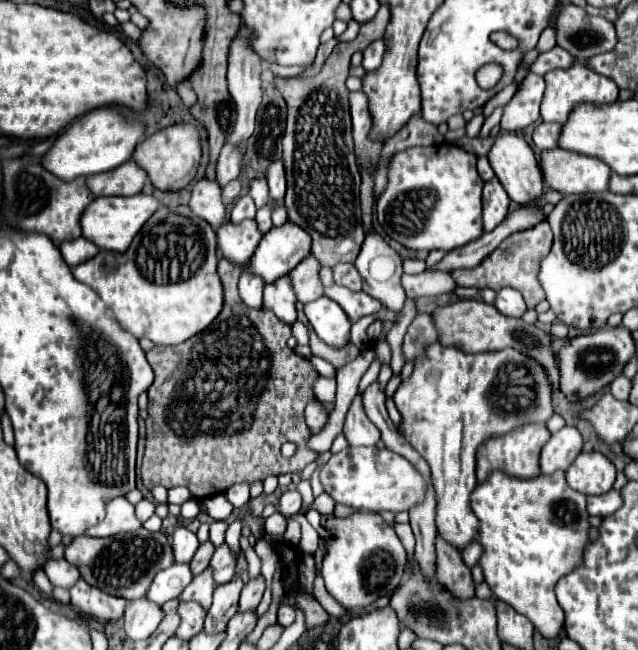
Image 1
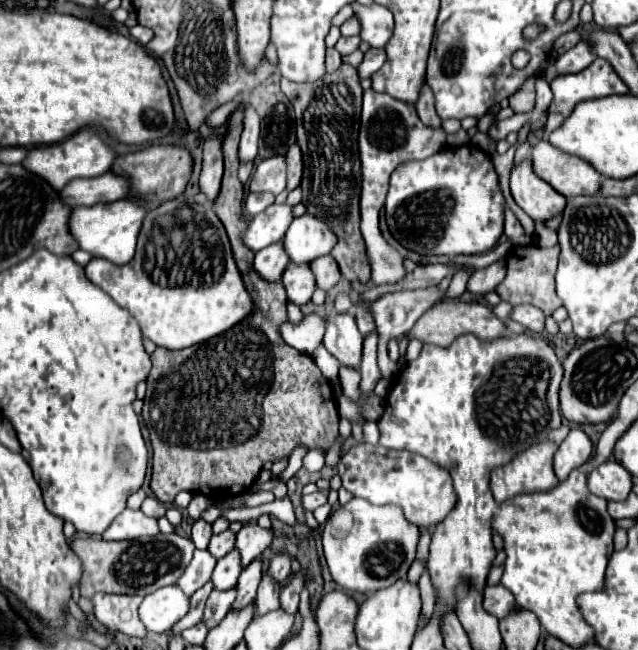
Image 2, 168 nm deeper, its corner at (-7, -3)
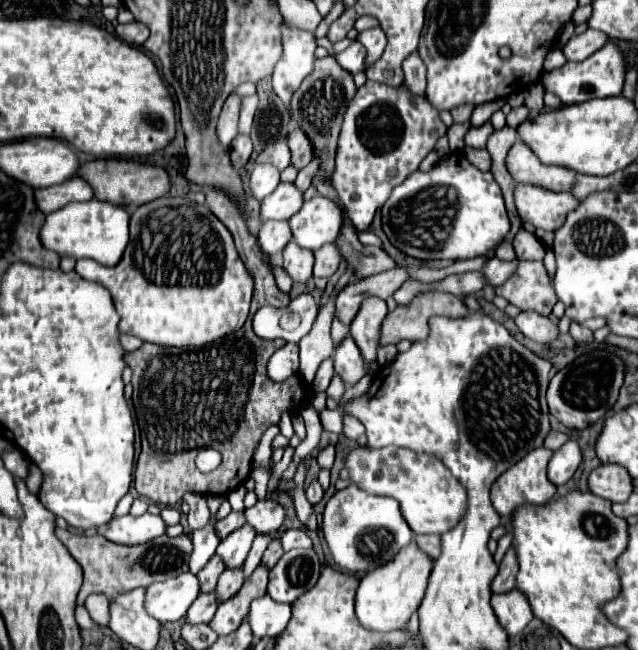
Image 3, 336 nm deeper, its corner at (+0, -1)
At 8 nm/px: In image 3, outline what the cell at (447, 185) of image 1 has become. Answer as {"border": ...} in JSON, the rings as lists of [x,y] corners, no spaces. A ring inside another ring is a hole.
{"border":[[[451,153],[441,159],[431,171],[417,169],[401,185],[391,191],[391,197],[381,209],[383,231],[387,239],[405,255],[415,259],[473,259],[497,247],[509,231],[509,217],[503,195],[491,171],[479,171],[463,153]]]}

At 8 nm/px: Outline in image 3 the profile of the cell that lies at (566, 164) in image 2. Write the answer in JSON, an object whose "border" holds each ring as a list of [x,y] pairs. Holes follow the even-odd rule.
{"border":[[[517,141],[507,155],[507,169],[519,183],[531,183],[549,191],[571,191],[577,173],[559,165],[545,165],[523,143]]]}

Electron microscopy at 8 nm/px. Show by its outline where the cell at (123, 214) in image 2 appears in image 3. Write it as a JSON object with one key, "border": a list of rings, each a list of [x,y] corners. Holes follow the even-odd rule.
{"border":[[[91,199],[85,203],[69,203],[57,213],[47,215],[41,227],[41,241],[59,255],[71,255],[75,259],[89,257],[101,265],[113,267],[119,263],[129,241],[129,213],[113,203]]]}

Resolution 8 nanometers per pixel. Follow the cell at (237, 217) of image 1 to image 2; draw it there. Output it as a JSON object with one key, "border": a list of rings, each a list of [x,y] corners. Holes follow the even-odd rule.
{"border":[[[264,191],[264,193],[250,193],[244,207],[246,207],[246,213],[254,217],[254,215],[258,215],[260,211],[264,211],[272,203],[274,203],[274,195],[268,193],[268,191]]]}

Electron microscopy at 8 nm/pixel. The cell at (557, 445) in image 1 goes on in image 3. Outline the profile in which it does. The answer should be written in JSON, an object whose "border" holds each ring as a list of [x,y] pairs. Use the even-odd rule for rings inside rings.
{"border":[[[569,439],[565,445],[561,445],[551,461],[549,461],[549,467],[547,467],[547,475],[549,475],[549,481],[555,483],[555,485],[563,485],[567,483],[573,473],[577,471],[581,463],[581,449],[579,449],[579,443],[575,439]]]}

